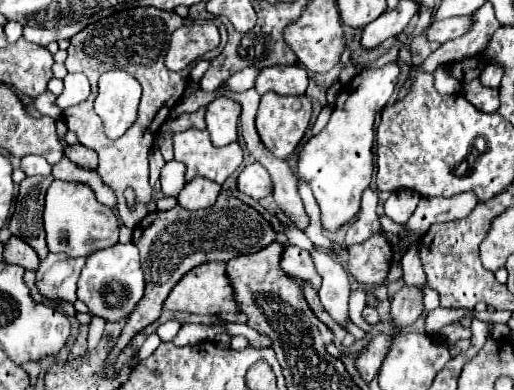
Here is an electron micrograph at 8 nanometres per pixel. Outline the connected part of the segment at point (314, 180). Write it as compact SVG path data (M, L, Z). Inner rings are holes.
M390 62L384 68L366 68L358 72L348 84L342 86L330 122L316 136L312 136L298 154L296 178L308 182L312 188L320 206L322 226L328 230L338 230L340 226L348 224L360 210L360 198L370 186L374 168L372 144L376 112L390 102L398 76L400 68L396 62Z

